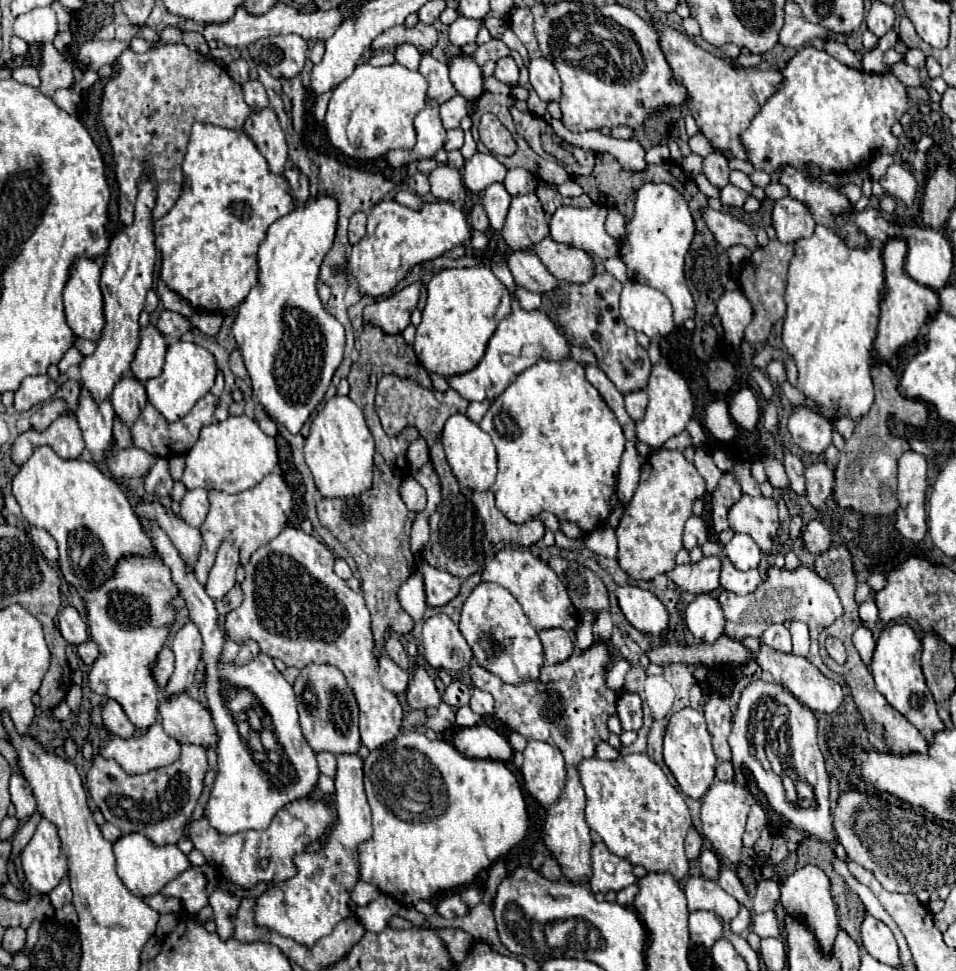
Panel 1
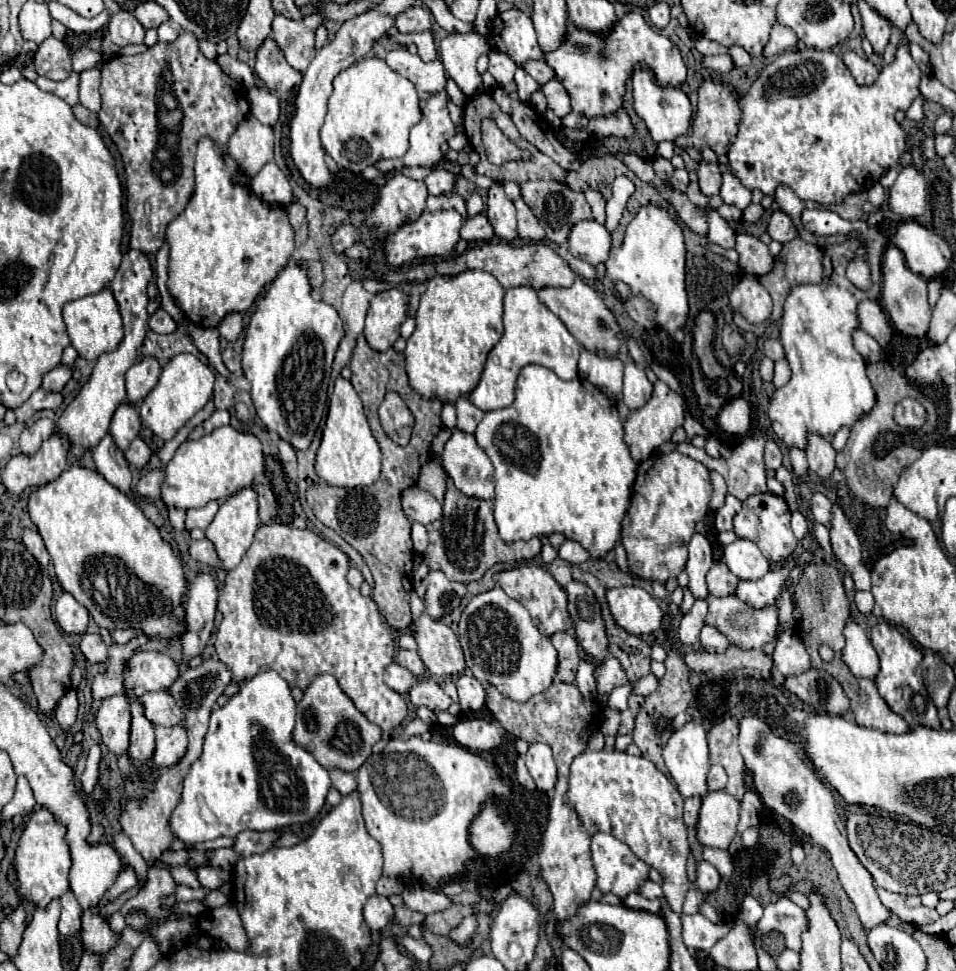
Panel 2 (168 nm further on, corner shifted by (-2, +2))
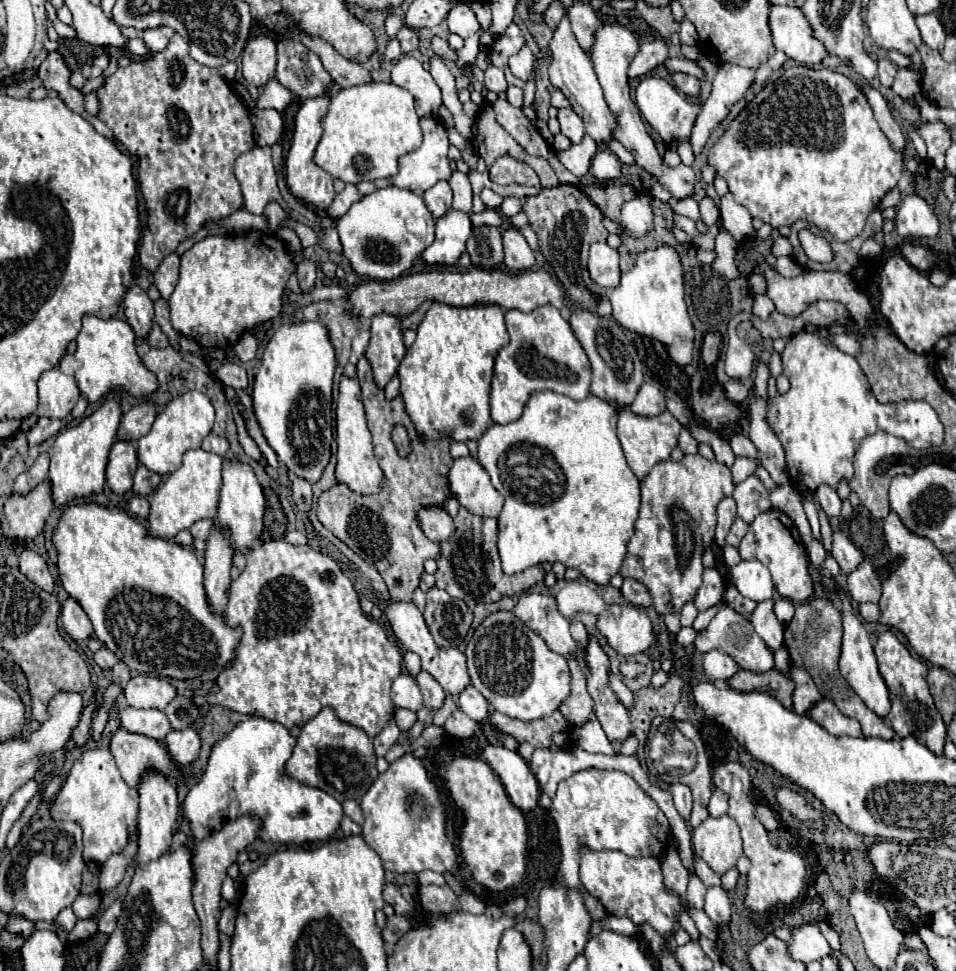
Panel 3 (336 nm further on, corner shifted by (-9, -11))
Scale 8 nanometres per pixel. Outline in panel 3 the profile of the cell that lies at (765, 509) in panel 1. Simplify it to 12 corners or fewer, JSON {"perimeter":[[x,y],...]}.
{"perimeter":[[768,510],[738,552],[760,560],[782,598],[814,594],[808,554],[794,522]]}

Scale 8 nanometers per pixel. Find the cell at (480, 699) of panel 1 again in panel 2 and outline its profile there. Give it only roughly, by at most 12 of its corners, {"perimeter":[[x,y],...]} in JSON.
{"perimeter":[[471,673],[459,677],[463,713],[485,705],[485,689]]}

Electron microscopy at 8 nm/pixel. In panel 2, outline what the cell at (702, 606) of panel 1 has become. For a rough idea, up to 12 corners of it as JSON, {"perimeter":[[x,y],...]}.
{"perimeter":[[703,625],[701,645],[721,653],[729,641],[717,627]]}

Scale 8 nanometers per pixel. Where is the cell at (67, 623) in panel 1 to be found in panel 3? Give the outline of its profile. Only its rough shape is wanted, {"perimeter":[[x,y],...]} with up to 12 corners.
{"perimeter":[[72,598],[62,604],[62,626],[74,640],[88,640],[94,630]]}

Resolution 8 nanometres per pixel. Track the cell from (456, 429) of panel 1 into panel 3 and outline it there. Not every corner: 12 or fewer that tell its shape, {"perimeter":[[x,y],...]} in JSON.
{"perimeter":[[454,460],[450,488],[460,506],[496,518],[502,494],[480,462]]}

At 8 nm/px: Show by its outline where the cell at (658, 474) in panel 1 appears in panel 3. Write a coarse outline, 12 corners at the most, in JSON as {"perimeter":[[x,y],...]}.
{"perimeter":[[656,464],[620,574],[658,614],[702,584],[730,468]]}

